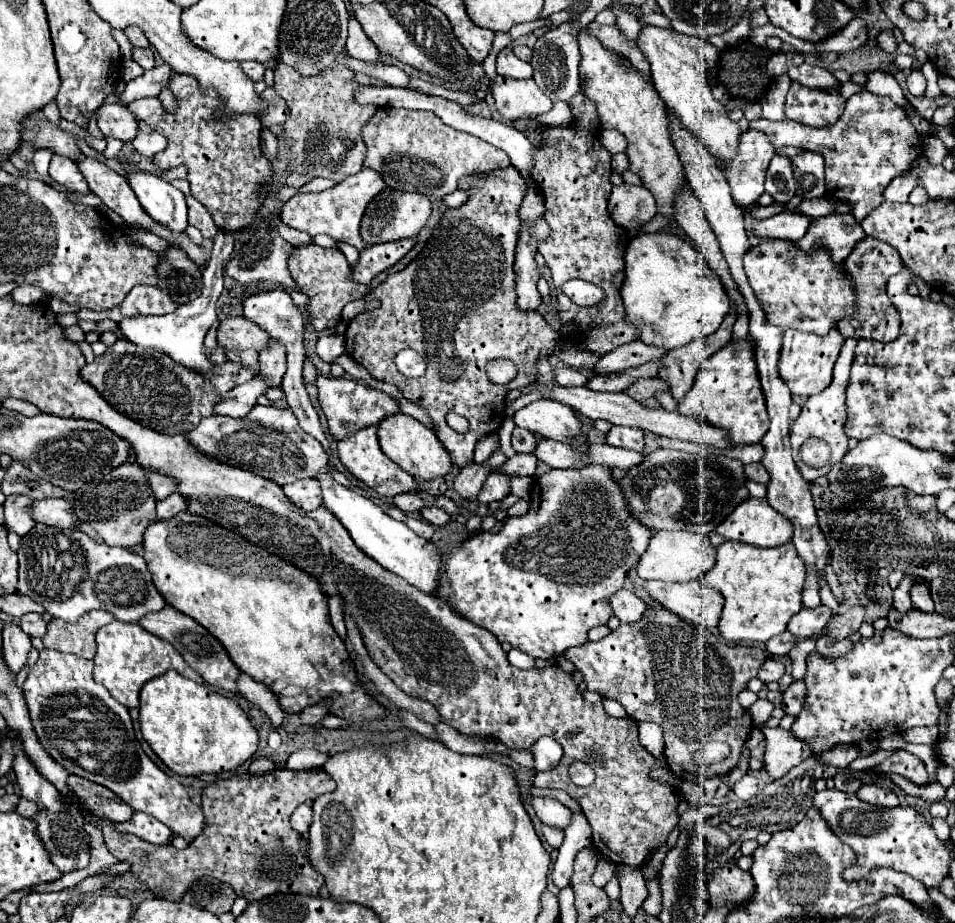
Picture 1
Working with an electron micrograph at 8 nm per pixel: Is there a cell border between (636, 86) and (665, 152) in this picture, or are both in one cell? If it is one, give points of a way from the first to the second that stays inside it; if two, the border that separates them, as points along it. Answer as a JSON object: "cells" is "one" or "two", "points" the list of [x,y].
{"cells":"one","points":[[633,108],[665,149]]}

